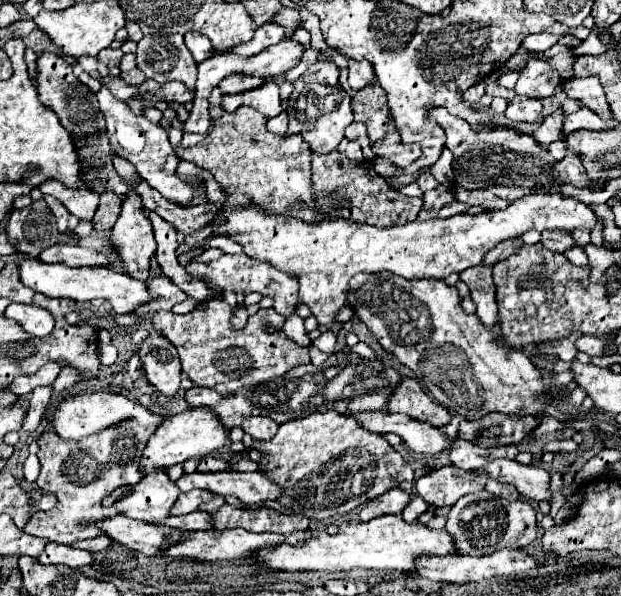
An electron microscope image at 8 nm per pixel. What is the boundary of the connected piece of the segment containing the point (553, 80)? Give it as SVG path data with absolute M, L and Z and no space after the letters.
M535 58L529 60L527 68L519 72L519 82L515 86L515 92L531 98L549 98L553 96L557 86L559 86L559 72L551 68L549 62Z

